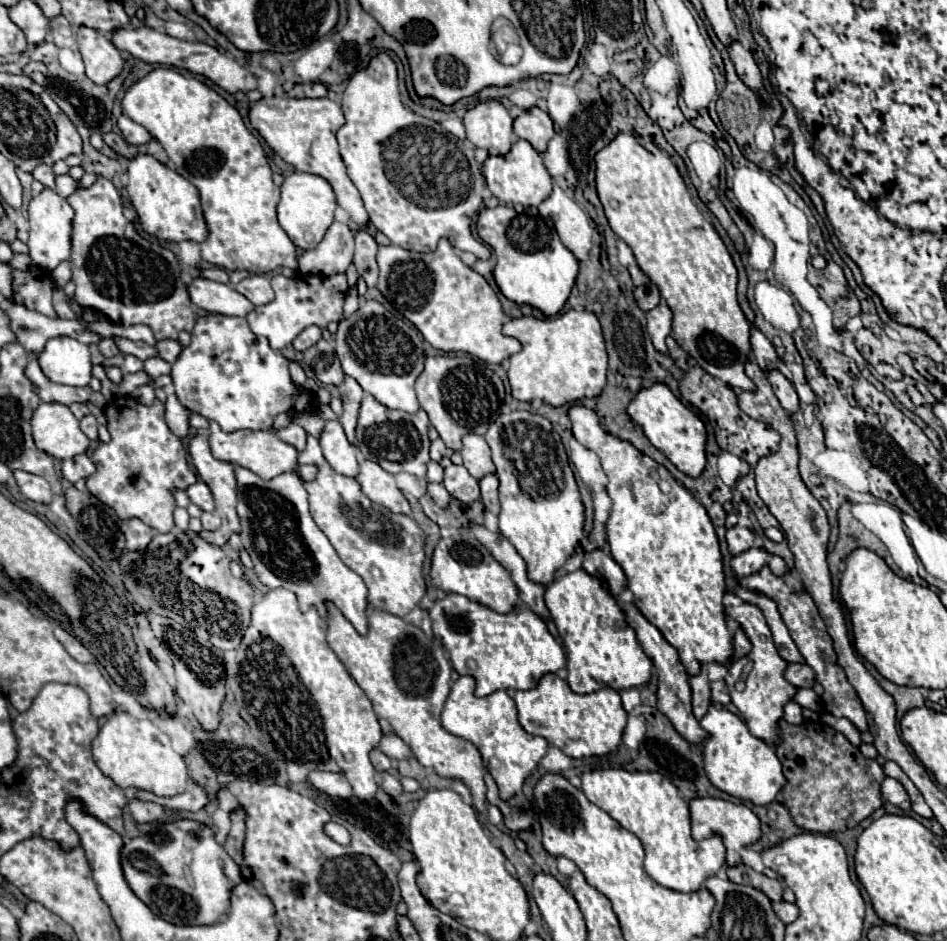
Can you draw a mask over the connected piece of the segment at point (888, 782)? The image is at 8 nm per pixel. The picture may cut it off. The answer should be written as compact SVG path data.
M886 778L886 780L882 782L880 792L882 792L882 798L884 798L886 802L890 802L890 804L902 808L902 810L910 810L910 798L908 798L904 786L902 786L898 780Z

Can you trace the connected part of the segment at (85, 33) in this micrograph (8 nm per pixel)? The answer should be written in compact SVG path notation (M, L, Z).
M80 26L76 36L86 66L86 76L94 84L106 84L122 72L124 60L118 54L118 48L104 34L88 26Z

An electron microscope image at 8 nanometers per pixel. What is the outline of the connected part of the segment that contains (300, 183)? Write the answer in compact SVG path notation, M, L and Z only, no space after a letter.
M294 172L284 178L284 184L280 186L280 202L278 202L278 222L288 234L288 238L294 242L294 246L302 250L314 250L320 240L324 238L326 230L334 222L334 210L336 210L336 196L332 186L316 176L306 172Z

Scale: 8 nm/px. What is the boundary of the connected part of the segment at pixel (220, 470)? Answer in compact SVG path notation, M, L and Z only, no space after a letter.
M196 434L190 440L190 456L192 456L192 462L196 466L198 478L204 480L210 486L210 490L214 494L214 502L216 502L216 514L222 518L222 526L216 532L200 532L200 536L206 542L210 542L210 544L224 546L232 534L240 532L240 522L238 522L238 516L236 516L236 478L234 478L234 466L230 462L218 462L212 456L210 446L208 446L208 438L204 434Z

